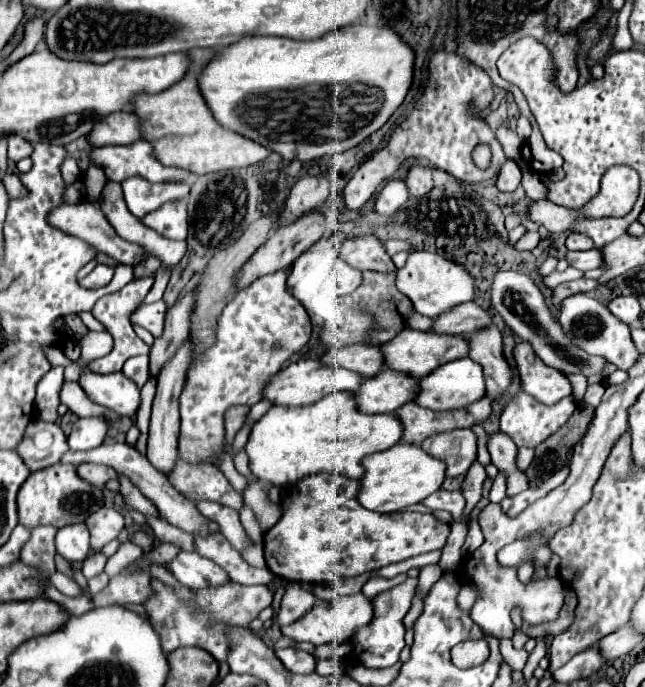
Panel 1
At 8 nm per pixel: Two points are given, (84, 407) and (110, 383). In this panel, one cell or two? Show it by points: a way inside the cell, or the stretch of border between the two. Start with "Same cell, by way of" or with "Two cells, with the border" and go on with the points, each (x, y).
Two cells, with the border (78, 381), (82, 390), (84, 390), (92, 402), (108, 407), (108, 410), (119, 414), (119, 417)

